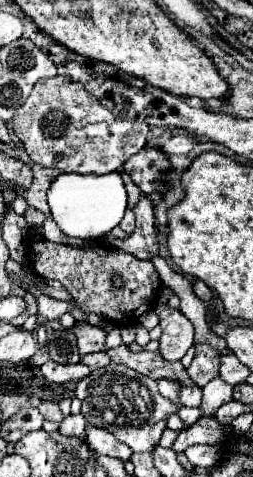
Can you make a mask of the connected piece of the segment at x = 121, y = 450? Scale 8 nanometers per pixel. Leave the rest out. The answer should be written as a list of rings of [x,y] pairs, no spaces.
[[[89,426],[87,428],[87,444],[91,450],[111,456],[111,458],[121,458],[121,460],[129,460],[129,456],[133,454],[131,448],[123,446],[111,432],[107,430],[99,430],[97,426]]]

